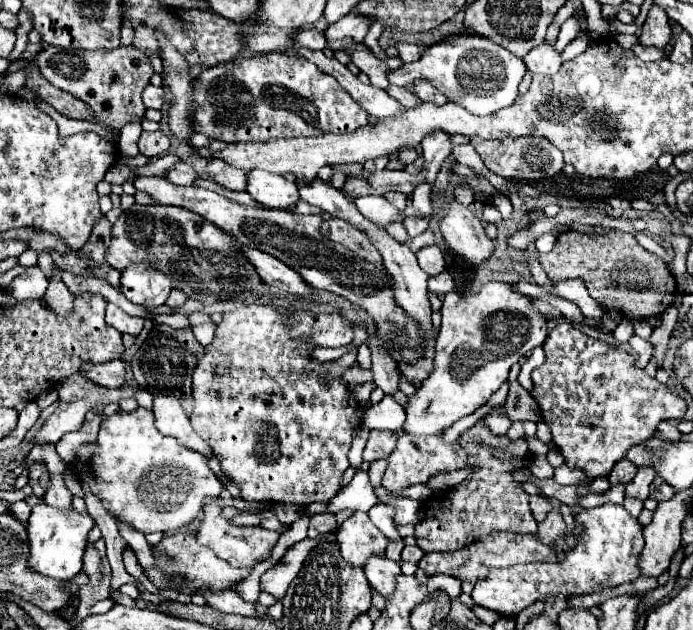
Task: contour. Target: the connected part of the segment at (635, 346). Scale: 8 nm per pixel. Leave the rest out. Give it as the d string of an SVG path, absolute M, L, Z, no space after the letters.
M634 334L628 341L633 351L638 355L635 365L638 368L644 368L649 363L652 357L652 345L647 340Z

